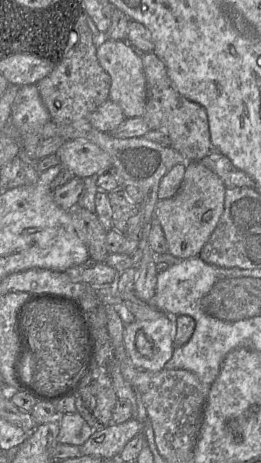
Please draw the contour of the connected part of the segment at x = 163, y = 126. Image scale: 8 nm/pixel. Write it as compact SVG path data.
M153 52L140 53L146 79L147 100L142 115L149 130L159 130L170 139L170 146L187 161L200 161L216 152L210 140L206 111L199 104L188 100L174 88L164 63Z

